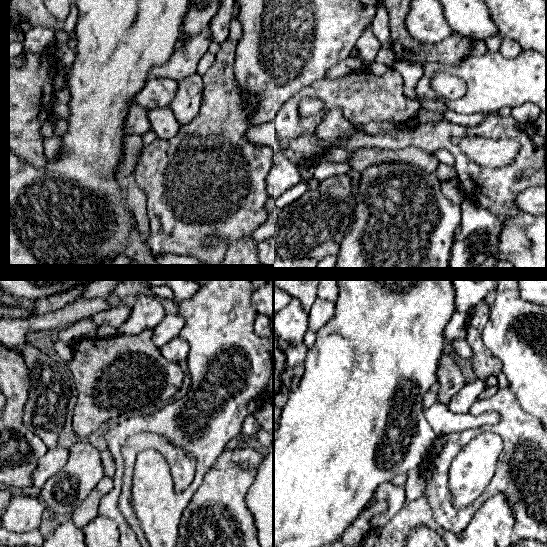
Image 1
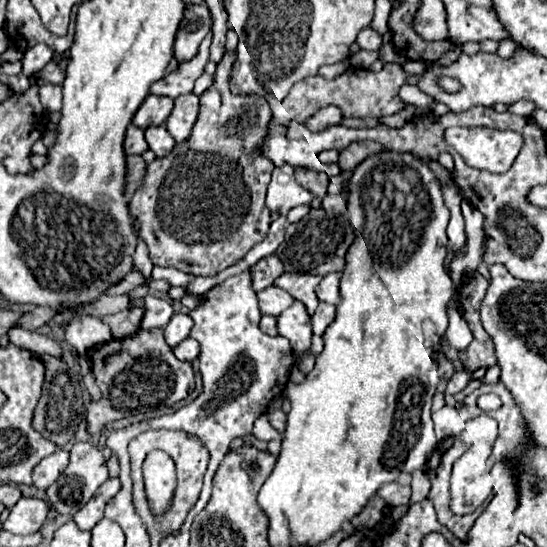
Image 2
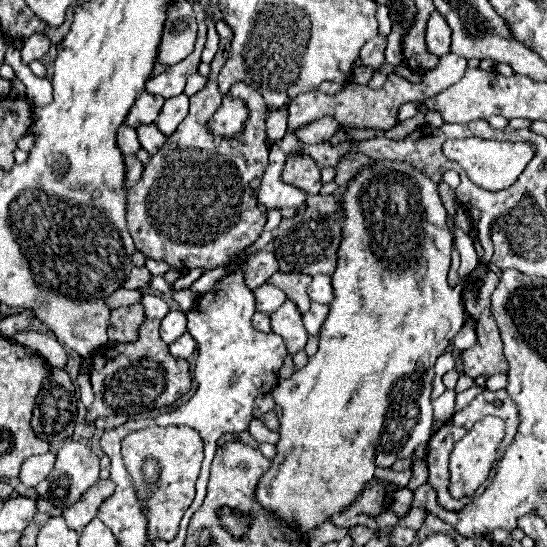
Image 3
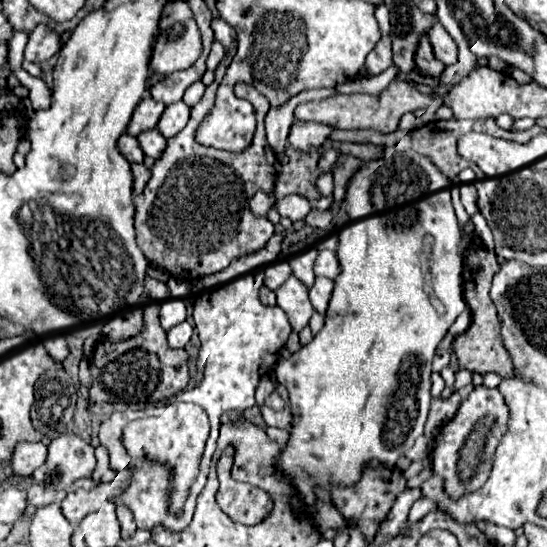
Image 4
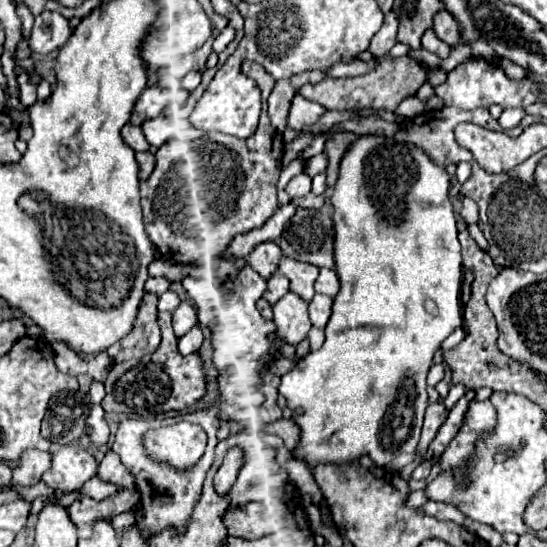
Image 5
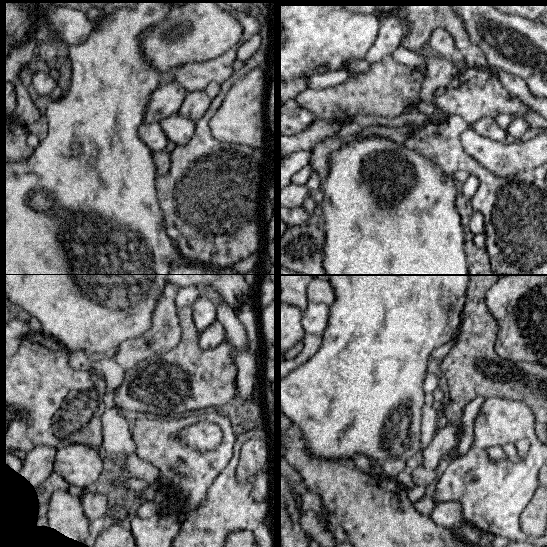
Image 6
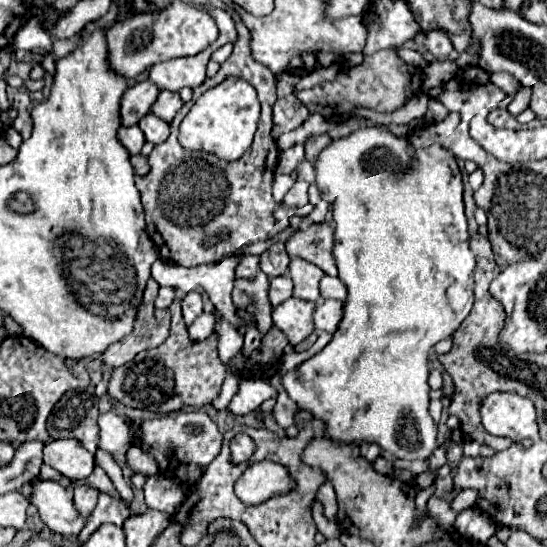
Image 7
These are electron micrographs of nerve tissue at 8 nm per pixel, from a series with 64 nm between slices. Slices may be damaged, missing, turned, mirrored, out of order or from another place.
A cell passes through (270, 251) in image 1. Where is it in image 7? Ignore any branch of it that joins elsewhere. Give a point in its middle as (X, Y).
(274, 262)

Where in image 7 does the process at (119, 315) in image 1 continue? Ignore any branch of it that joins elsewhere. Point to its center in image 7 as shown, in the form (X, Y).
(156, 332)

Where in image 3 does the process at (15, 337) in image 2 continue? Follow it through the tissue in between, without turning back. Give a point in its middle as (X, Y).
(53, 350)

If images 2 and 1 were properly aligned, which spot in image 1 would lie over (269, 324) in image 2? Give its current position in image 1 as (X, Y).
(262, 322)

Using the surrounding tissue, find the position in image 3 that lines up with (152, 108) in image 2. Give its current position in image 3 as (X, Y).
(144, 106)

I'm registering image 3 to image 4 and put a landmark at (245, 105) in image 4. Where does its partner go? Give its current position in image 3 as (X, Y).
(244, 99)

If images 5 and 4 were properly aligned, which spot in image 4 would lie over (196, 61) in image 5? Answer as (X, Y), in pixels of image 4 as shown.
(195, 78)

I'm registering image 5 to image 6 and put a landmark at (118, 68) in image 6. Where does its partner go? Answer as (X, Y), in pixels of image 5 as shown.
(102, 70)

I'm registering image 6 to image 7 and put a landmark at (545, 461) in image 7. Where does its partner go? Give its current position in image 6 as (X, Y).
(538, 467)

